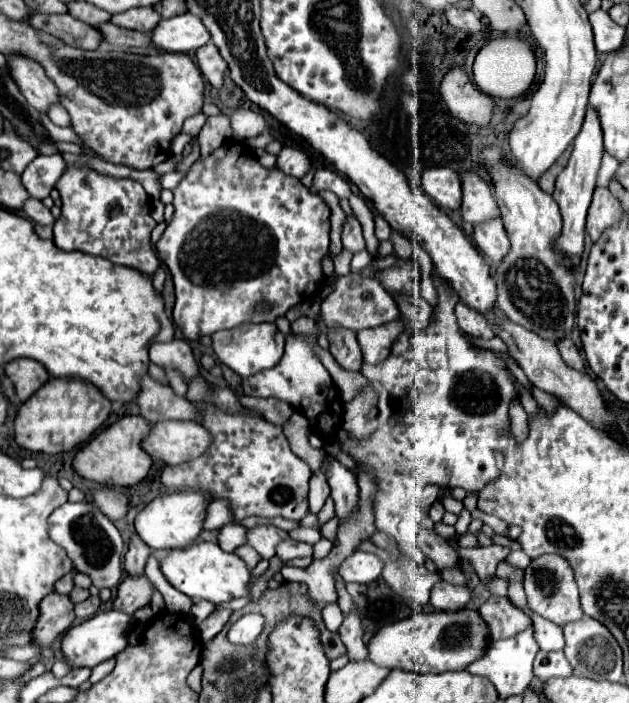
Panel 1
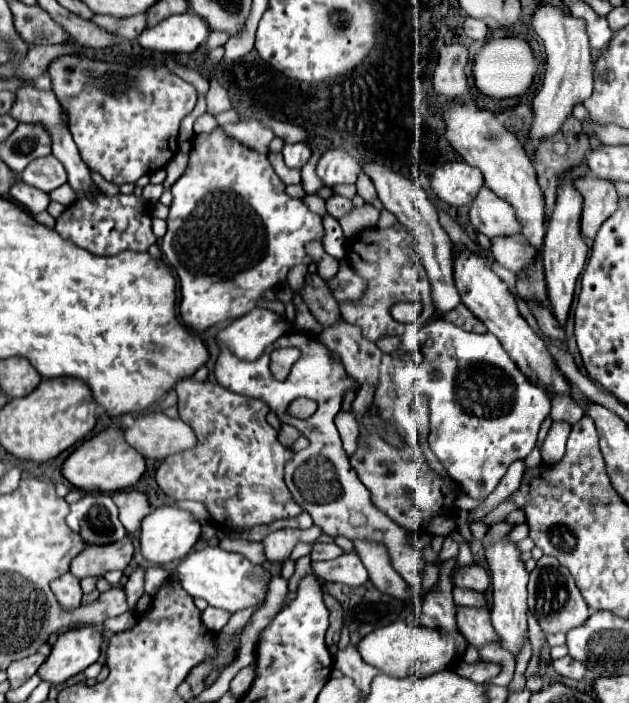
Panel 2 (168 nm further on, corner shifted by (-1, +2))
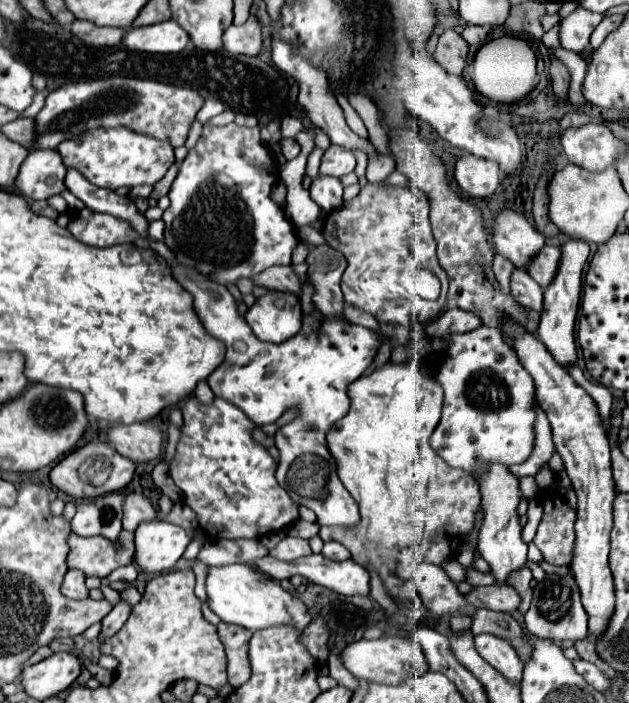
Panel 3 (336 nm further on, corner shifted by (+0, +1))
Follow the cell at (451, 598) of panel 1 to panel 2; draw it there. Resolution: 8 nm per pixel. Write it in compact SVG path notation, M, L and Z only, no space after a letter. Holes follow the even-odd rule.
M456 604L456 624L458 630L476 648L484 646L486 642L498 642L494 628L490 624L490 612L486 608L466 608Z

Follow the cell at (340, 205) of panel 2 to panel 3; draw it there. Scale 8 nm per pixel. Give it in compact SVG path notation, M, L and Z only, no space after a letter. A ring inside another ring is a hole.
M319 175L311 187L309 187L311 199L323 209L323 211L333 211L341 205L343 201L343 185L339 179L333 179L329 175Z

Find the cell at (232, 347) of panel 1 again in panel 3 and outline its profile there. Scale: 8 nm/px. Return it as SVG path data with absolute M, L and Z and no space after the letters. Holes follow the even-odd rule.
M269 291L245 313L247 323L261 341L281 343L301 329L301 301L293 293Z

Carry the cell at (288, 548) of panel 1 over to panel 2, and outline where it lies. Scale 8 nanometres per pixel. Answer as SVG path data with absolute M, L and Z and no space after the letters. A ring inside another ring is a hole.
M314 542L310 550L310 560L332 560L344 554L342 548L338 548L334 542Z

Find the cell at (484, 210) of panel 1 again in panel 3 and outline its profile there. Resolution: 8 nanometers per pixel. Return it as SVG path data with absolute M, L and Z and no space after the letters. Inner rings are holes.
M503 209L495 219L495 251L505 255L515 267L529 267L529 259L541 251L545 237L519 213Z

